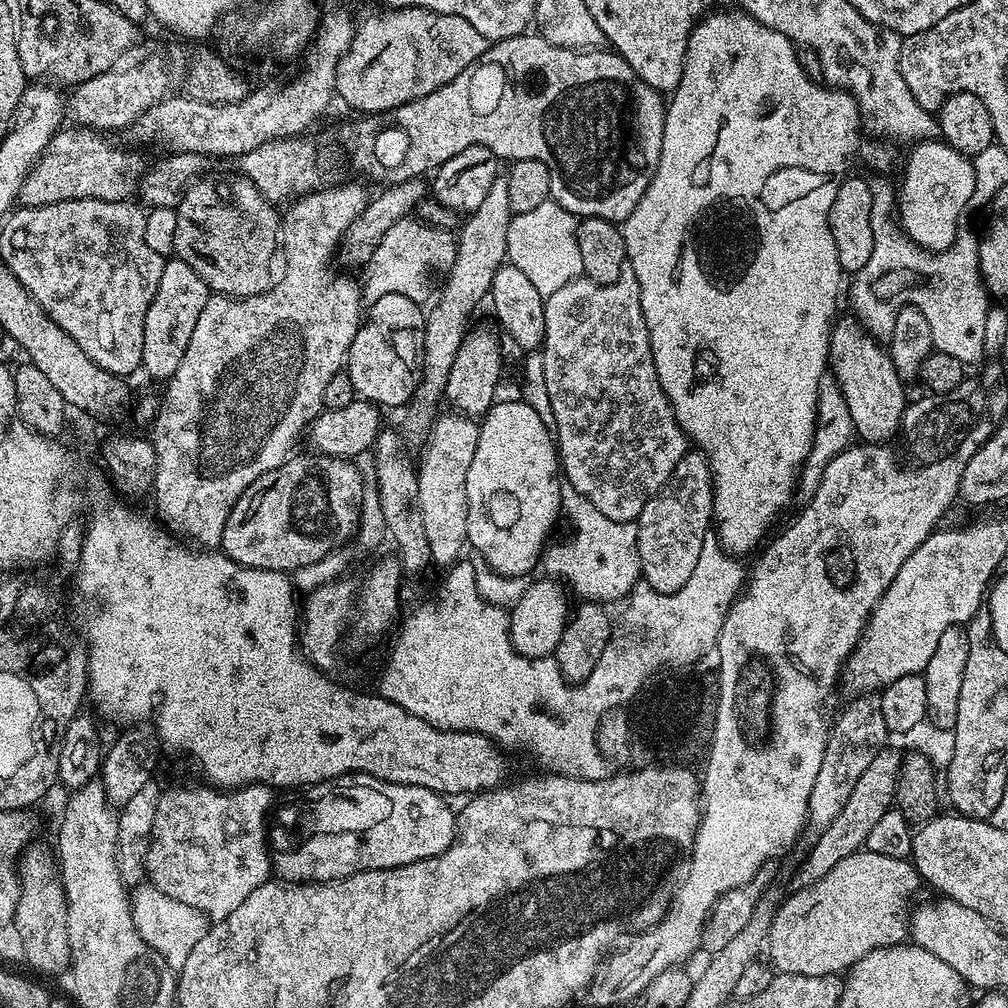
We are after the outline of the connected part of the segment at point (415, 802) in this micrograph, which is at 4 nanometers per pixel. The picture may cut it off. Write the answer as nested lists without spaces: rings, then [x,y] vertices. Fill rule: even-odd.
[[[388,784],[386,785],[386,804],[384,804],[384,816],[372,820],[366,826],[360,826],[360,830],[368,830],[364,838],[356,836],[322,836],[312,842],[290,842],[286,844],[284,838],[292,838],[292,802],[284,802],[279,805],[284,812],[284,818],[274,818],[266,832],[266,844],[270,849],[270,868],[276,872],[281,881],[292,884],[329,884],[331,880],[345,880],[359,872],[369,872],[379,868],[397,868],[413,864],[419,860],[425,860],[431,856],[437,856],[452,844],[456,836],[457,813],[448,809],[449,801],[441,793],[431,792],[428,788],[414,786],[413,784]],[[290,826],[290,836],[284,836],[284,830]]]

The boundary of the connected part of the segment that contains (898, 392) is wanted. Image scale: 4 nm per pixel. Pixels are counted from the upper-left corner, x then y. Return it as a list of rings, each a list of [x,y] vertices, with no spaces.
[[[844,328],[832,337],[830,348],[834,353],[836,380],[840,383],[837,384],[838,390],[846,398],[855,435],[866,444],[887,444],[893,439],[891,436],[895,437],[902,428],[906,384],[898,378],[887,351],[879,348],[876,345],[879,343],[871,335],[857,332],[852,328]]]

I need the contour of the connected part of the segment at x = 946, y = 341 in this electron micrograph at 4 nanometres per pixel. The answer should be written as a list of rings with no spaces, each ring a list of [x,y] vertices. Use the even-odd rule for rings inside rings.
[[[967,226],[961,227],[951,248],[938,252],[935,262],[936,281],[930,295],[932,304],[927,303],[923,307],[924,317],[930,322],[932,347],[942,354],[950,354],[950,358],[958,358],[965,366],[979,365],[986,356],[984,339],[990,301],[985,277],[980,274],[978,236]]]

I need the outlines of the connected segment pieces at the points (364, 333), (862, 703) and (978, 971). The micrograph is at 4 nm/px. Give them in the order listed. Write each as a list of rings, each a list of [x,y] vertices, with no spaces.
[[[401,291],[385,294],[369,303],[360,328],[354,334],[353,344],[349,347],[346,371],[354,386],[357,397],[371,400],[385,409],[407,405],[416,393],[416,383],[422,378],[422,353],[424,351],[425,309],[412,300],[411,295]]]
[[[860,694],[852,699],[856,700],[850,701],[848,709],[837,718],[836,725],[831,725],[822,765],[818,768],[814,786],[811,787],[807,819],[808,828],[814,834],[824,829],[841,812],[863,771],[890,740],[886,722],[882,722],[879,695]]]
[[[935,898],[929,904],[920,904],[911,909],[910,912],[910,936],[918,947],[925,947],[931,954],[936,954],[938,958],[946,962],[947,966],[952,966],[965,979],[973,989],[994,990],[1000,984],[1000,951],[1004,948],[1005,933],[1001,929],[988,923],[982,914],[962,906],[958,902],[947,898]]]

